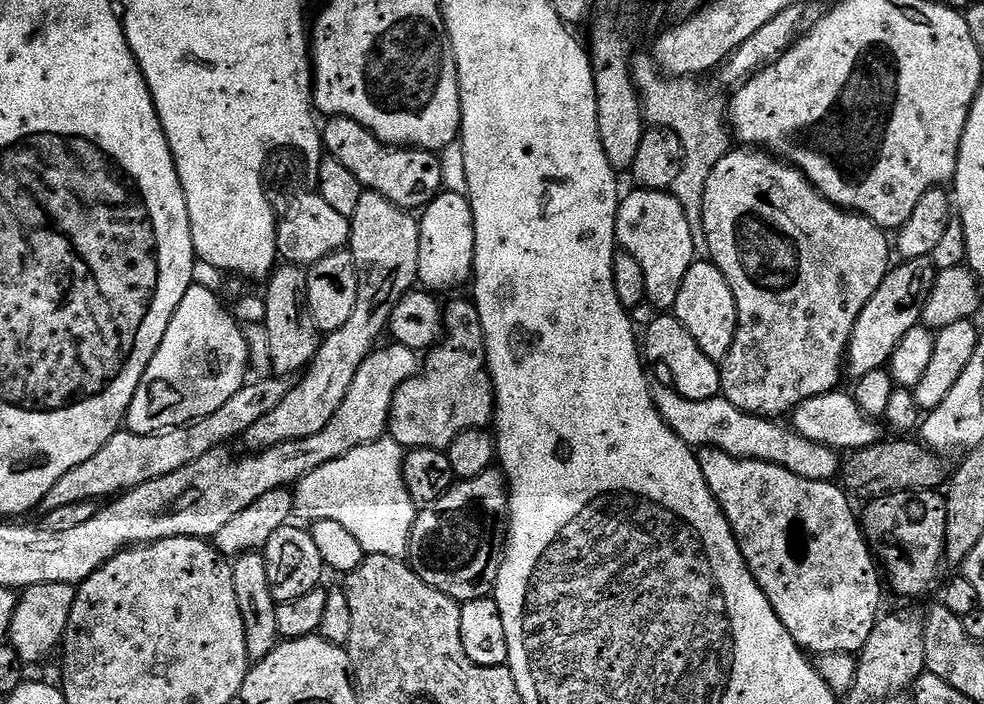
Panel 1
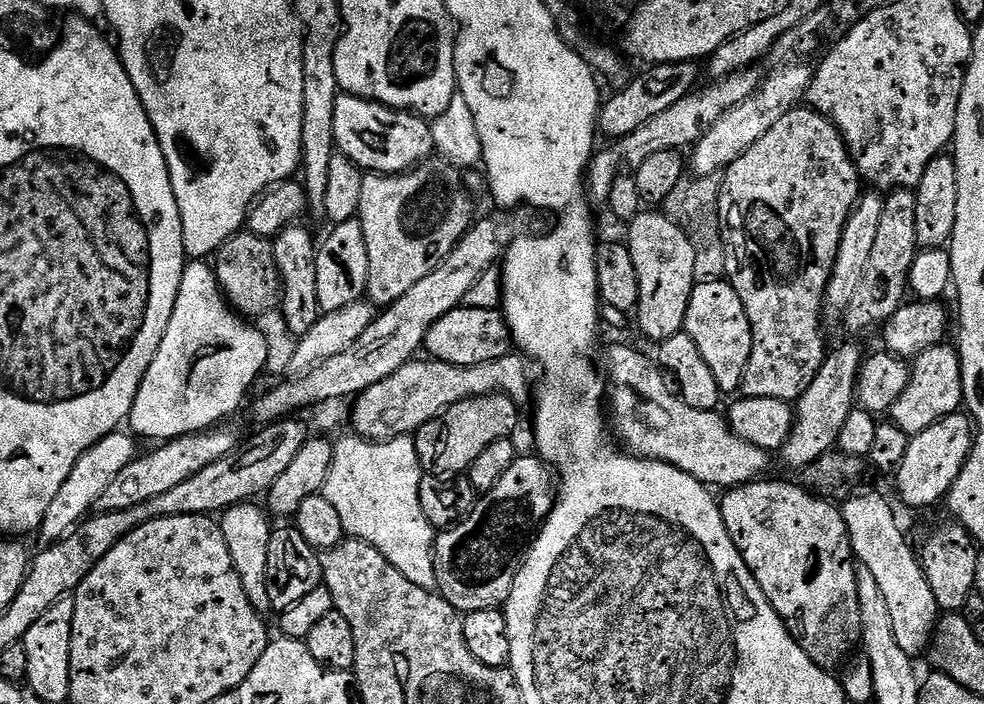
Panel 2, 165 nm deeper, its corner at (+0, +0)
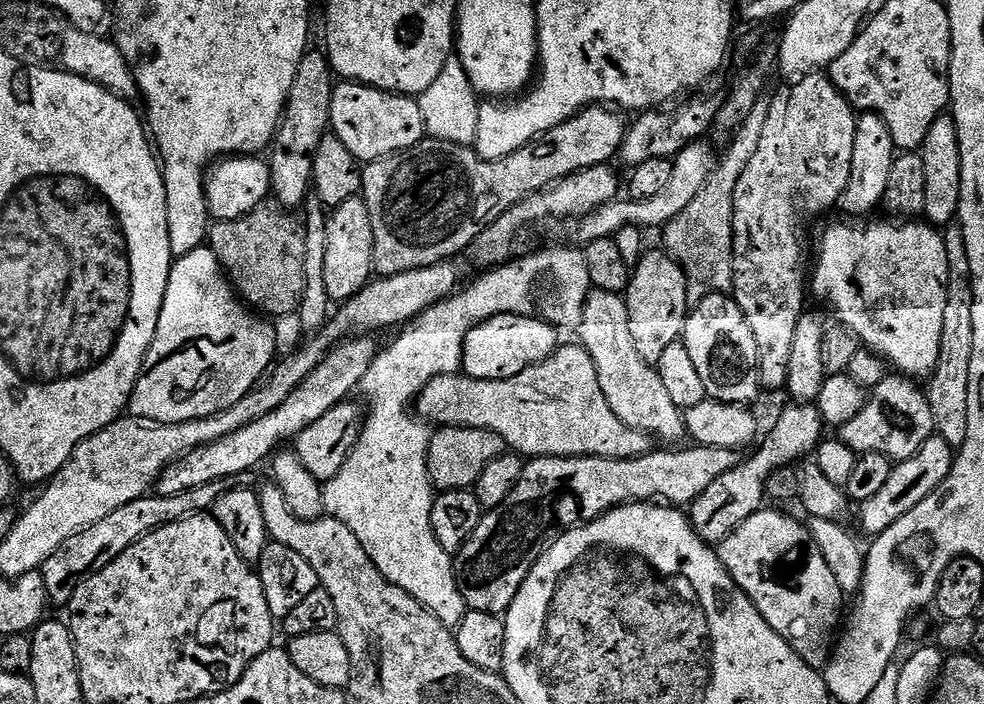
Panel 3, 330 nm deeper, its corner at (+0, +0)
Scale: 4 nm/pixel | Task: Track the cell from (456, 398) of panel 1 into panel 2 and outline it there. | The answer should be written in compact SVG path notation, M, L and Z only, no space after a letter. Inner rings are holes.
M503 394L471 396L450 406L438 418L426 422L414 433L420 467L433 476L458 476L467 473L468 467L490 446L490 442L509 439L516 428L517 401Z

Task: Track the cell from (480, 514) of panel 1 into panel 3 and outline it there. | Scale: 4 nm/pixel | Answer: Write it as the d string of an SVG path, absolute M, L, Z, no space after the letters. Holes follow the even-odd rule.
M691 447L681 452L653 450L645 452L643 456L635 456L632 460L611 460L597 456L537 456L529 459L522 470L522 478L518 478L506 502L497 508L487 509L478 522L478 530L474 530L471 538L455 553L456 581L465 605L473 612L489 612L495 616L507 613L540 555L567 529L597 520L621 504L652 502L659 498L672 506L691 505L693 500L700 497L702 490L714 482L714 478L722 478L722 474L734 470L742 459L741 453L731 448Z

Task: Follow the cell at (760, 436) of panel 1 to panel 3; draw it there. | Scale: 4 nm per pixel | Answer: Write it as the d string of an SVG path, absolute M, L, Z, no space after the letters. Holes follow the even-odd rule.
M579 343L567 344L522 374L505 380L475 380L463 374L435 376L416 397L415 411L421 420L436 426L488 428L501 436L511 451L525 458L597 456L632 460L653 451L648 433L623 424L606 402L606 394L598 386L594 358Z

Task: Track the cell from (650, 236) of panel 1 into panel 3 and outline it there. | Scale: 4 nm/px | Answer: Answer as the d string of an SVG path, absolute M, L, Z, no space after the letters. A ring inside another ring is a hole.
M645 251L635 268L631 269L626 289L630 335L634 338L634 346L638 346L638 354L642 354L645 362L653 366L659 365L666 346L677 343L683 337L684 322L690 311L688 280L680 264L667 251L659 251Z

